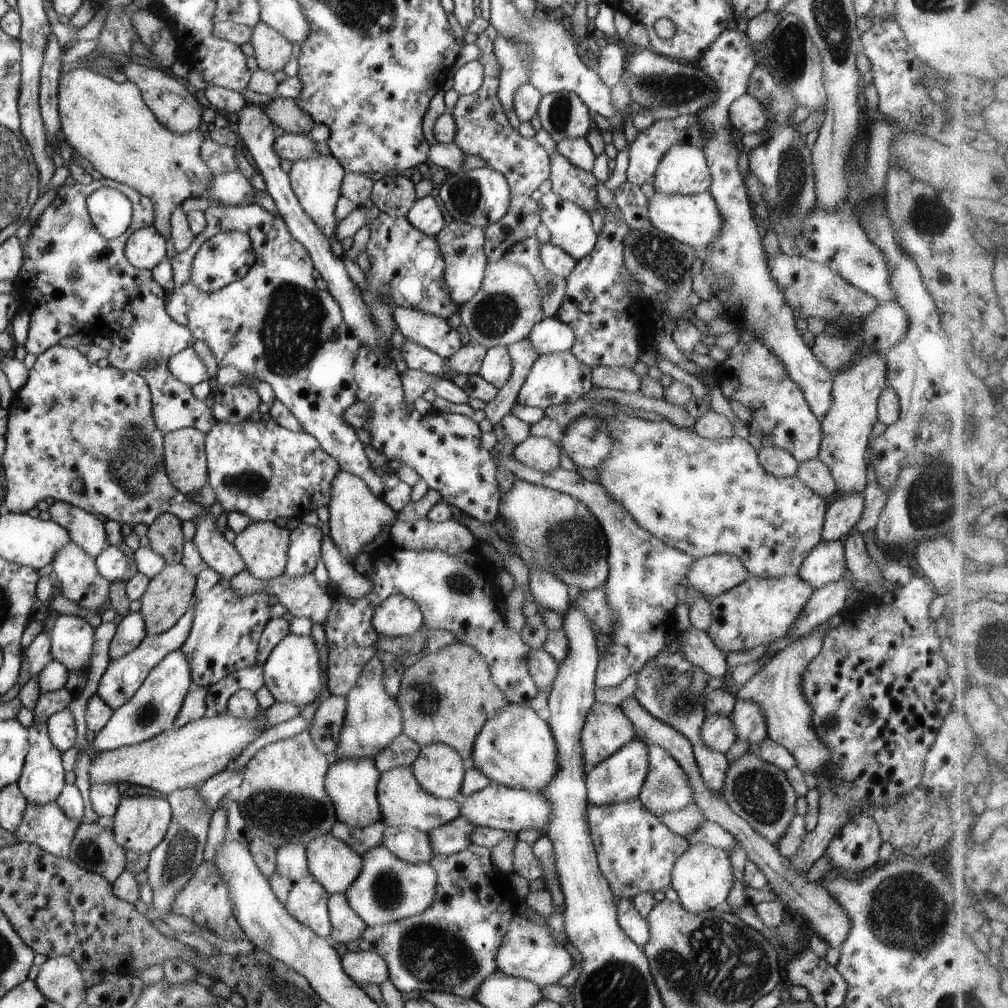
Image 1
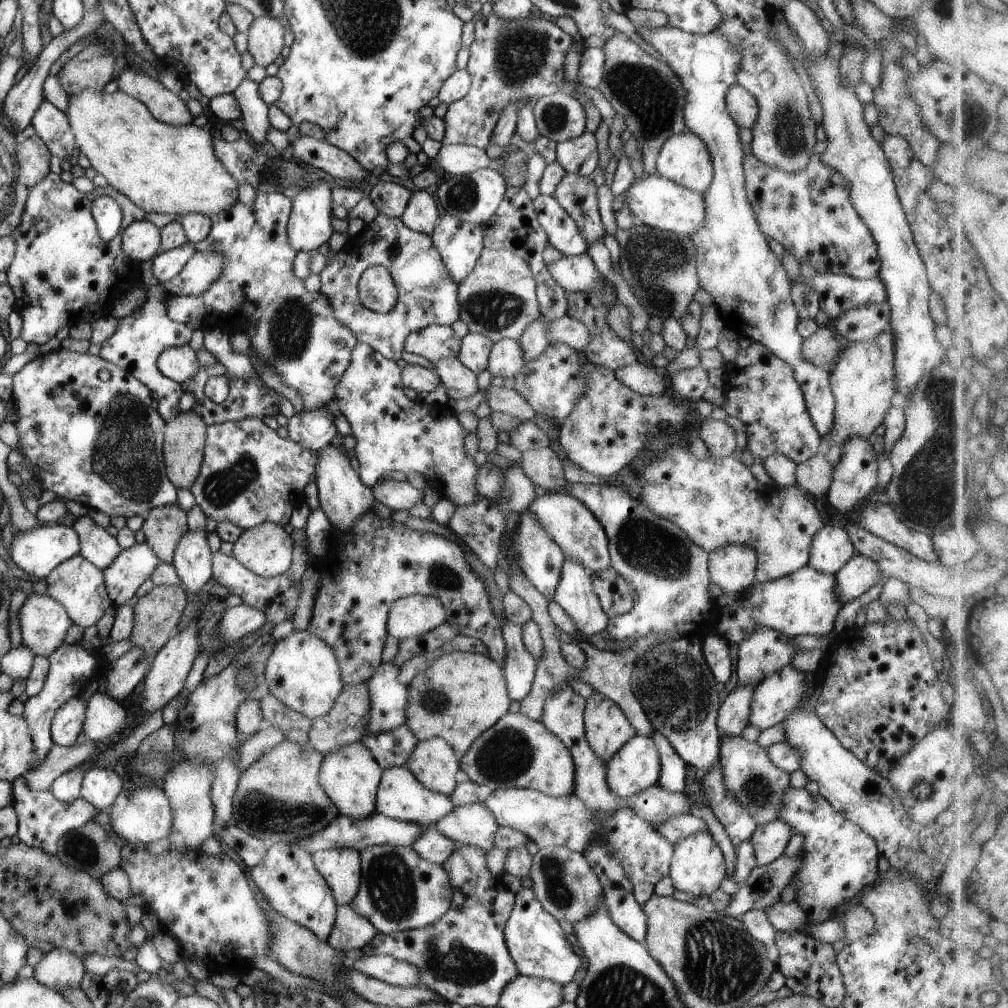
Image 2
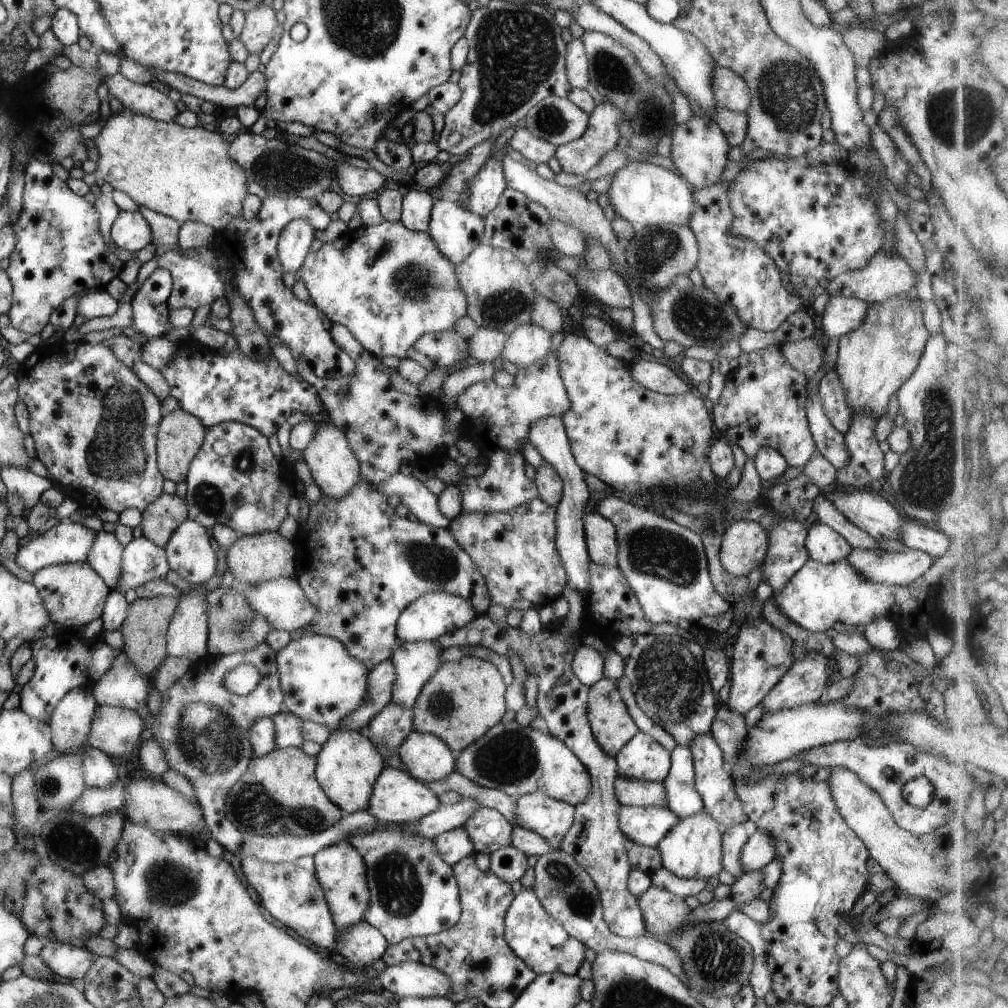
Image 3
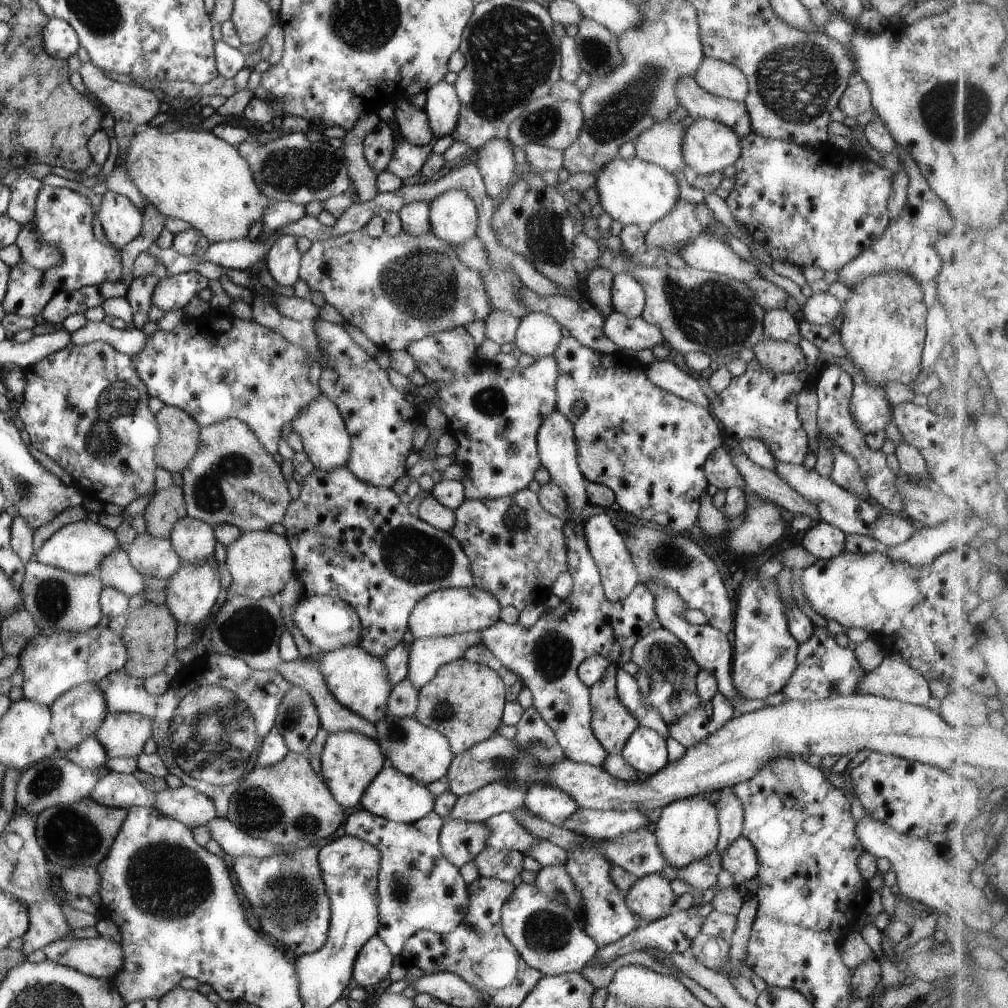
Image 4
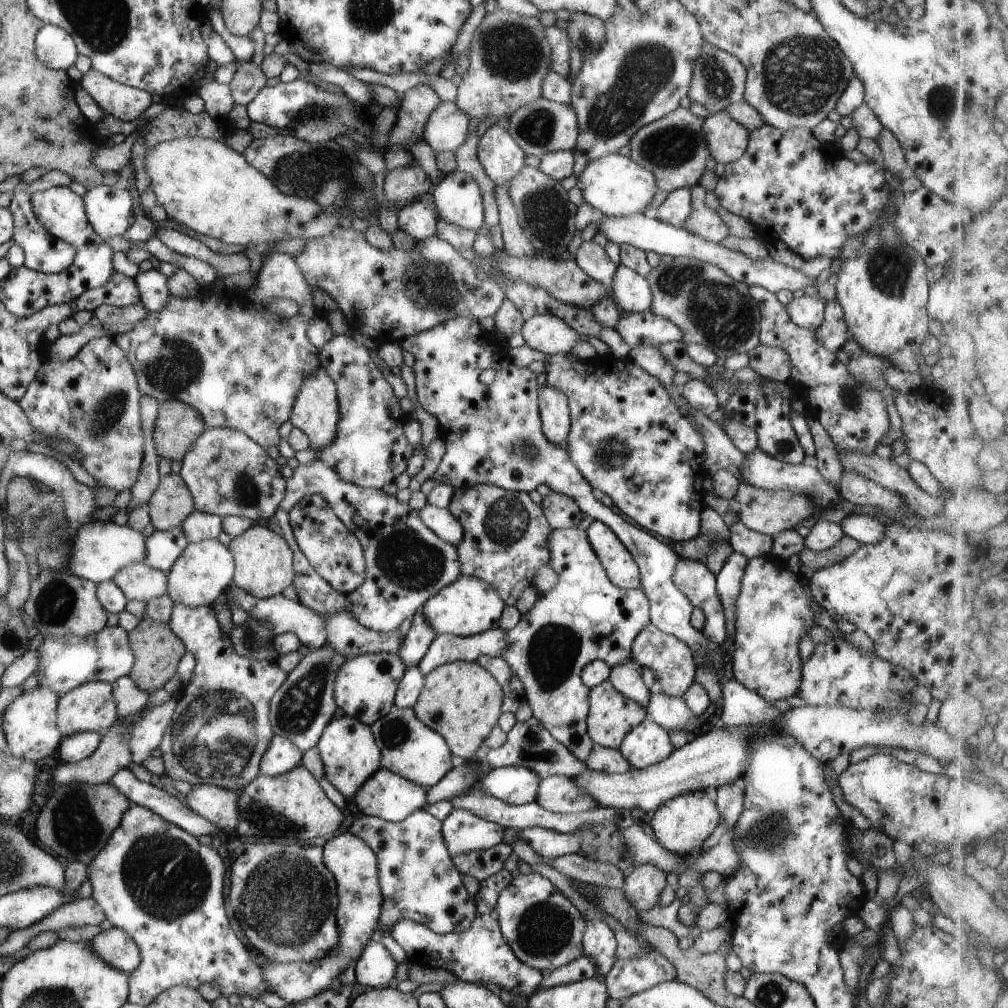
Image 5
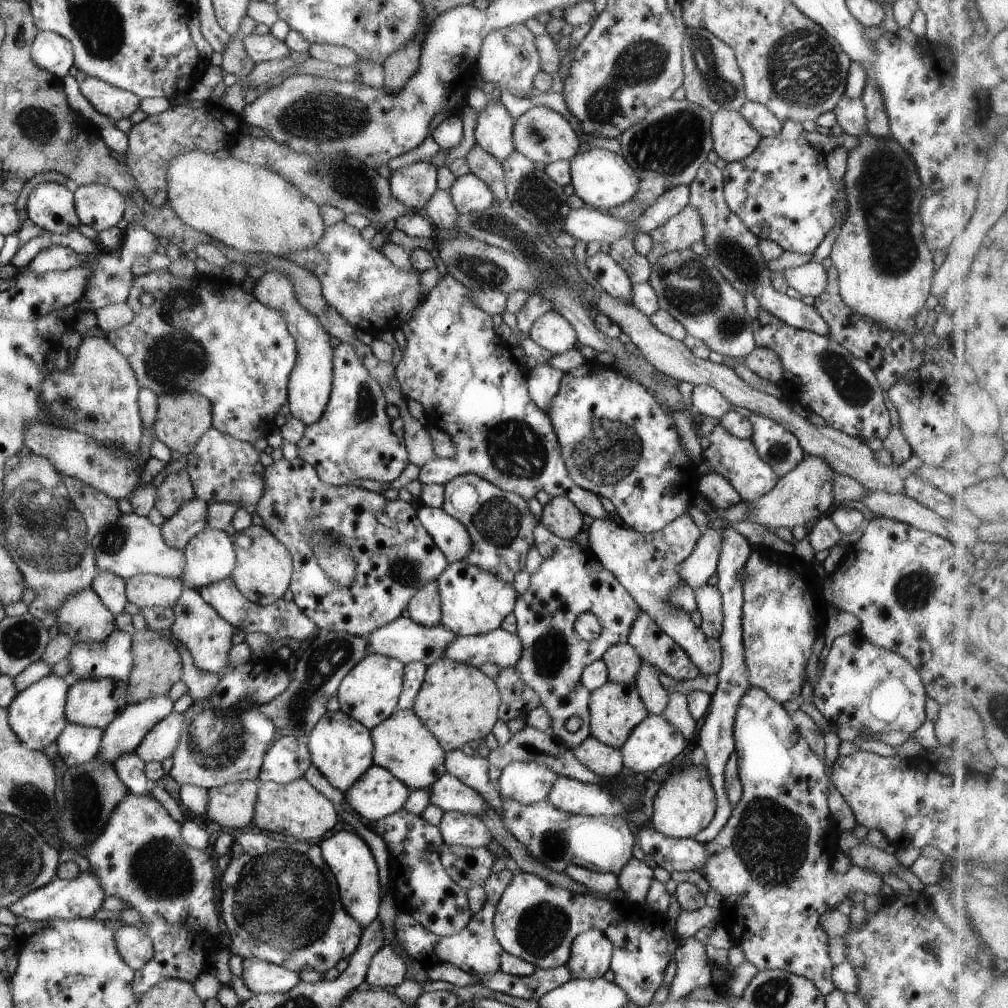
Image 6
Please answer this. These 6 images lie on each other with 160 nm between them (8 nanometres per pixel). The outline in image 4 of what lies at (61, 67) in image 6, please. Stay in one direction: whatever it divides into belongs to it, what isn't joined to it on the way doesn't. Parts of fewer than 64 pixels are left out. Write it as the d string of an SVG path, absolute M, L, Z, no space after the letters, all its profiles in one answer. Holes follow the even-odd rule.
M51 17L43 28L43 47L53 59L68 61L81 44L78 33L67 20Z

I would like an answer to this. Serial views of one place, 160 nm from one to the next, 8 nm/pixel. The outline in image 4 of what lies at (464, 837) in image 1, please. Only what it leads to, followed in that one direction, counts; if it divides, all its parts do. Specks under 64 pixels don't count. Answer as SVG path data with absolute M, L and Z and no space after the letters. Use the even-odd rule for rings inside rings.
M503 812L485 820L490 834L487 846L495 849L508 849L522 854L532 850L540 840L524 825L521 825L512 813Z

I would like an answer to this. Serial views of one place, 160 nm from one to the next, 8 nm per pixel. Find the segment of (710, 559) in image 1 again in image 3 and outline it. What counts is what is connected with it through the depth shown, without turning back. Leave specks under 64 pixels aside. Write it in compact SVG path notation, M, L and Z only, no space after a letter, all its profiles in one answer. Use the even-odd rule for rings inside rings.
M738 519L728 525L721 534L720 560L724 570L734 576L748 575L752 570L762 565L769 543L768 533L759 522L752 519Z

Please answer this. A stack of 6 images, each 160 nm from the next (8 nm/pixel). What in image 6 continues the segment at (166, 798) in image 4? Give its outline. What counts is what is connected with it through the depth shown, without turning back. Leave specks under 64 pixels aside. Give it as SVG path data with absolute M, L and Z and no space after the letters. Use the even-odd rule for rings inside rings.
M256 779L209 789L208 809L204 815L222 828L243 829L253 822L260 783Z

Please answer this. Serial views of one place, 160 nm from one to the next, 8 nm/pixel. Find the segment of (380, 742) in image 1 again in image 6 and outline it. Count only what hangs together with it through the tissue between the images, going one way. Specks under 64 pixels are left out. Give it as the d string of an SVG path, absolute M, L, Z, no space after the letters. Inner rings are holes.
M502 627L481 635L457 636L445 648L442 659L480 668L483 664L495 664L502 668L514 667L523 653L520 637Z

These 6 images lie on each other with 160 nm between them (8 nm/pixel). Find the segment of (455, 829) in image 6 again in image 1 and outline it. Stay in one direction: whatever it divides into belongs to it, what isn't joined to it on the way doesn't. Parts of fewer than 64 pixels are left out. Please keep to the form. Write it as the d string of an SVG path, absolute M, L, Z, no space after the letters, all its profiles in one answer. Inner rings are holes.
M387 826L382 845L399 859L412 864L428 864L436 855L428 833L410 827Z

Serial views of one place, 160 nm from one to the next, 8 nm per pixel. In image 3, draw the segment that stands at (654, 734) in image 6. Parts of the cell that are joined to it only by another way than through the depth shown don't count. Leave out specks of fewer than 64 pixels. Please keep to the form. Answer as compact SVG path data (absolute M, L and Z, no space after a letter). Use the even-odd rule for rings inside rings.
M638 731L615 756L620 775L663 783L671 767L669 750L644 731Z

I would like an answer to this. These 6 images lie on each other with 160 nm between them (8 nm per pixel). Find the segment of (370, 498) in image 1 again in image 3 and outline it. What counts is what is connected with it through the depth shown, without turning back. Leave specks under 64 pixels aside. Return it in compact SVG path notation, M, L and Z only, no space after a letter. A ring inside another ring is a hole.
M318 423L316 432L302 451L303 461L308 465L311 478L329 497L339 499L362 479L358 459L354 456L346 435L334 423Z

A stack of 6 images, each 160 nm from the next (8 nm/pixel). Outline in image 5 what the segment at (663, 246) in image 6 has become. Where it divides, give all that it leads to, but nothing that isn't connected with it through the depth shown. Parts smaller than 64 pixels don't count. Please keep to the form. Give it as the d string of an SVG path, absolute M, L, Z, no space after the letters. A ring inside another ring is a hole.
M708 204L706 206L692 206L692 212L681 228L715 243L719 243L729 235L728 226L721 221Z

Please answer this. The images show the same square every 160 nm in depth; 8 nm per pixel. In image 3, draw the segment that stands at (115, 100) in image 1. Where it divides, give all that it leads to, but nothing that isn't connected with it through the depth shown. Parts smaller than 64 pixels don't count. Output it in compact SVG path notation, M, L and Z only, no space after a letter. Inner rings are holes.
M128 109L118 115L111 114L101 127L101 134L94 138L97 140L93 154L98 165L97 174L112 188L128 194L139 207L149 208L181 224L188 221L202 223L216 232L223 231L241 216L243 200L249 193L247 174L229 154L229 137L210 127L181 127L173 120L157 121Z

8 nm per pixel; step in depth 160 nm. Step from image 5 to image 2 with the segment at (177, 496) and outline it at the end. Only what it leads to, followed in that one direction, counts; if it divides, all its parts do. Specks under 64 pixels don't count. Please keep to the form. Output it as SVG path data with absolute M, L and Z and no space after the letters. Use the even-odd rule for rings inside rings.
M178 503L160 505L147 512L142 532L145 541L152 547L162 563L171 563L174 549L188 531L187 511Z

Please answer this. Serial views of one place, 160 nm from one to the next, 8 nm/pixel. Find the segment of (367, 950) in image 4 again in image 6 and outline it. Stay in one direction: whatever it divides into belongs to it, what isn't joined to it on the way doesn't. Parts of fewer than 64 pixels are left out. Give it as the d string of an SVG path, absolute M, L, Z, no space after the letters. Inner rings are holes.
M390 944L379 948L371 958L366 982L374 989L393 990L407 975L405 960L395 951Z

